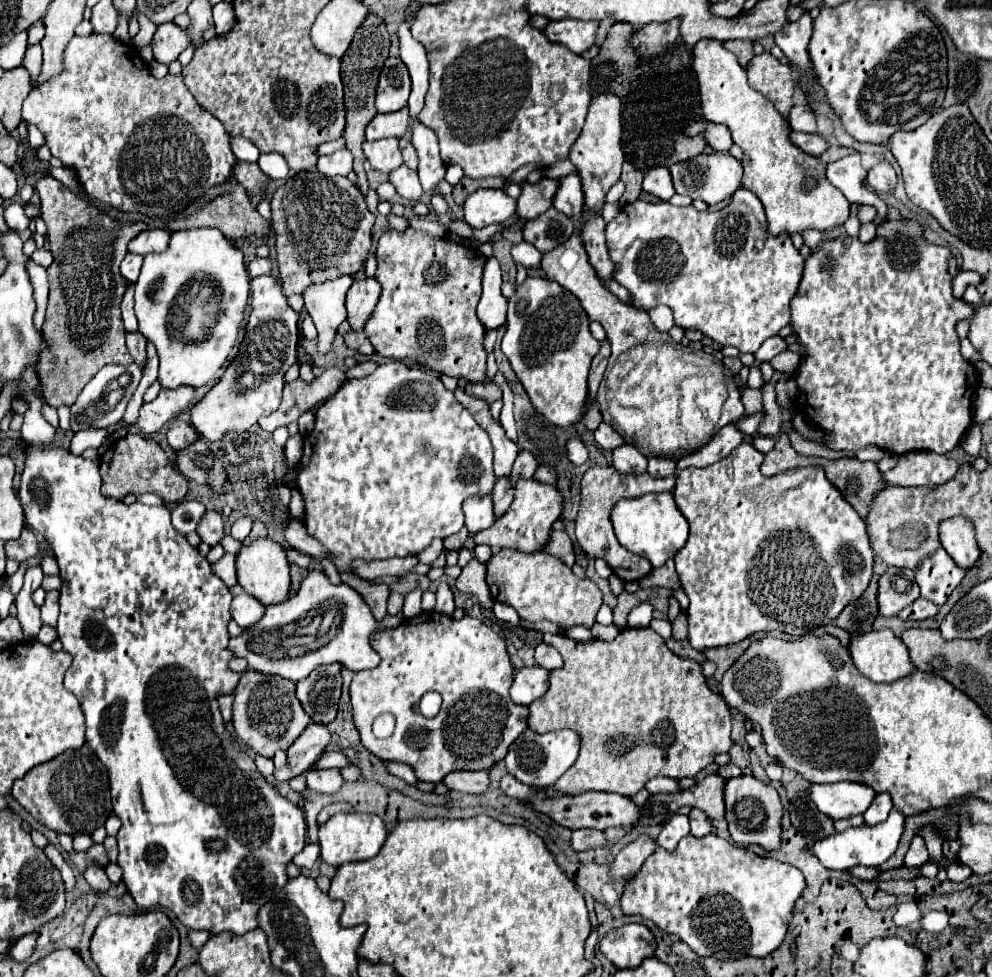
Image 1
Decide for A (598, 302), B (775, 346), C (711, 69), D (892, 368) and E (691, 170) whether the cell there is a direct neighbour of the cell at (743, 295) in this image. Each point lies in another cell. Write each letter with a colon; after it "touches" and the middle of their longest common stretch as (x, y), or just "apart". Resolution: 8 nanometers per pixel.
A: touches (637, 307)
B: touches (764, 341)
C: touches (765, 213)
D: touches (796, 291)
E: touches (734, 192)

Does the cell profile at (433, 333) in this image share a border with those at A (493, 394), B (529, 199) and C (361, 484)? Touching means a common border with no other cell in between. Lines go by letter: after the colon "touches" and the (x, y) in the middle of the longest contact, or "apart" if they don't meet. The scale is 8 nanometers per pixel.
A: touches (477, 381)
B: apart
C: touches (416, 365)

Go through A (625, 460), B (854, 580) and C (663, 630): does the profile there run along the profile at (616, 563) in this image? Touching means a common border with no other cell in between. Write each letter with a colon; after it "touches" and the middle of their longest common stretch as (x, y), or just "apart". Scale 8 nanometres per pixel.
A: touches (625, 473)
B: touches (675, 483)
C: apart

